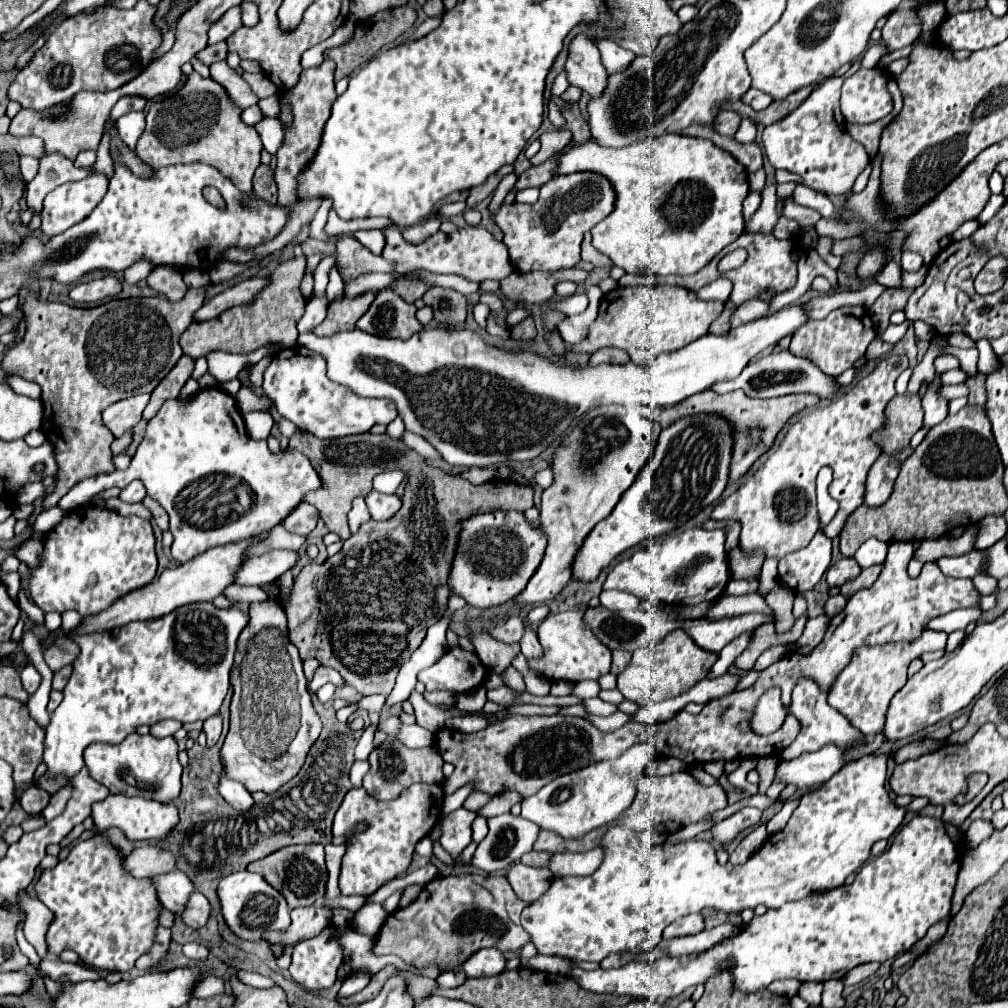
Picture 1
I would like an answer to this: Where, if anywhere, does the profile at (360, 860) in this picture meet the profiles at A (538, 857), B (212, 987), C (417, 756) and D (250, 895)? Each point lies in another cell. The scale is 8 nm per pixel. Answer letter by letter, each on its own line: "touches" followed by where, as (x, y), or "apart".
A: apart
B: apart
C: touches (401, 791)
D: apart

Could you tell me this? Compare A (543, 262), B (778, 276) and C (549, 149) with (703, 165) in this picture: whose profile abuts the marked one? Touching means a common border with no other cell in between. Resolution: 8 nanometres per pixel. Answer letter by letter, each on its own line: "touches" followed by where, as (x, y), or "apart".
A: touches (605, 178)
B: touches (733, 241)
C: touches (563, 149)

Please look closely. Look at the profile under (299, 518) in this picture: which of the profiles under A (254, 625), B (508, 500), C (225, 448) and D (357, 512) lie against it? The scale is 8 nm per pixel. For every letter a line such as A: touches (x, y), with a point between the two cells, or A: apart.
A: apart
B: touches (314, 505)
C: touches (291, 511)
D: apart

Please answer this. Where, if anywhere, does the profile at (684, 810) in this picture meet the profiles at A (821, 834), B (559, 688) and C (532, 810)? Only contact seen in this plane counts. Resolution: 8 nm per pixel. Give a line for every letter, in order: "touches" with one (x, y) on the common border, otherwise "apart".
A: touches (629, 829)
B: apart
C: touches (627, 807)

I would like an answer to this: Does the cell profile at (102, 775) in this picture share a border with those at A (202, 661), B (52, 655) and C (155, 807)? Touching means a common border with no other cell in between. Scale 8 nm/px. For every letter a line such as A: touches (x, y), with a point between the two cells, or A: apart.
A: touches (103, 742)
B: apart
C: touches (142, 797)

